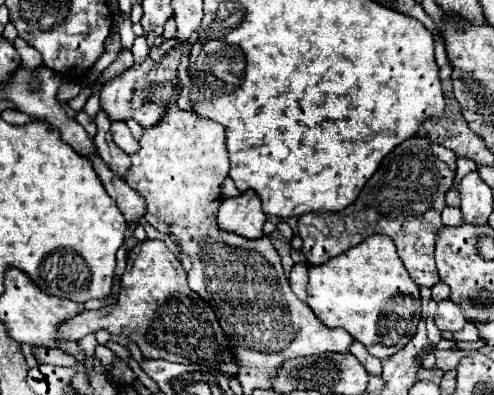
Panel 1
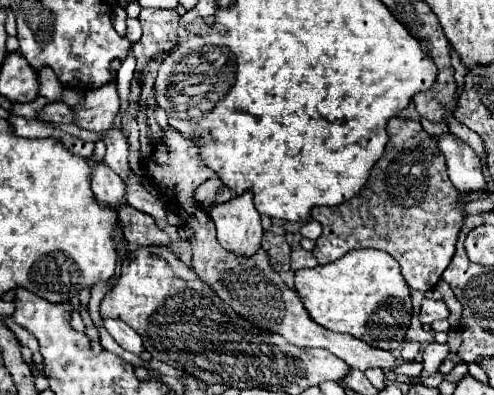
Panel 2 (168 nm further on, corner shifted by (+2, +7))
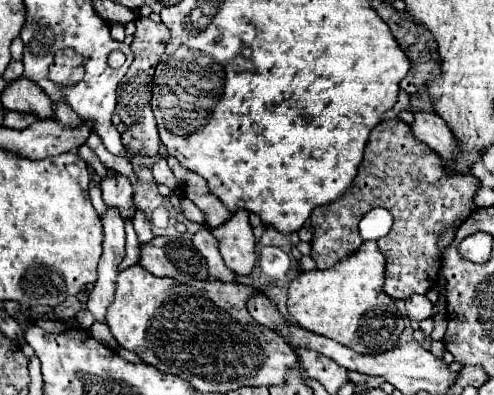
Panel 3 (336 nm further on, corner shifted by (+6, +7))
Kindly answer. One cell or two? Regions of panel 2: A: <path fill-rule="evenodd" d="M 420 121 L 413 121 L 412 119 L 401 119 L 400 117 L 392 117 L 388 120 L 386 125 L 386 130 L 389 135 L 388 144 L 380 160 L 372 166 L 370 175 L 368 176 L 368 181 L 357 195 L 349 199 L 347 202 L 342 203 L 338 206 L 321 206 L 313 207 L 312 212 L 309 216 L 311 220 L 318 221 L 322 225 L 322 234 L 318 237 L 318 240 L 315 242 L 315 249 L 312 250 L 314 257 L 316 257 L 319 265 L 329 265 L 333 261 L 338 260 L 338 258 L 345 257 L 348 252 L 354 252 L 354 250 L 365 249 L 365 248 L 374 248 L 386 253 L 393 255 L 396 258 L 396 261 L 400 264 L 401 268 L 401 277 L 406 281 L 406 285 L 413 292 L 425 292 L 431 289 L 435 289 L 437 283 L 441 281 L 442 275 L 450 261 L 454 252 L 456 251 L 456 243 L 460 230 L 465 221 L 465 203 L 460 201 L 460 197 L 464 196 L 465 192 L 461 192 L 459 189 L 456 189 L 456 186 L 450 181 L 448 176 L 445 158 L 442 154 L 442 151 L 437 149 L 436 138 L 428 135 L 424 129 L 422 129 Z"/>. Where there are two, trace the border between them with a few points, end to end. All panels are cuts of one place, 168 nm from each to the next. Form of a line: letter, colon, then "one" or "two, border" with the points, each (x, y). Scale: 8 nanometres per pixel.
A: one

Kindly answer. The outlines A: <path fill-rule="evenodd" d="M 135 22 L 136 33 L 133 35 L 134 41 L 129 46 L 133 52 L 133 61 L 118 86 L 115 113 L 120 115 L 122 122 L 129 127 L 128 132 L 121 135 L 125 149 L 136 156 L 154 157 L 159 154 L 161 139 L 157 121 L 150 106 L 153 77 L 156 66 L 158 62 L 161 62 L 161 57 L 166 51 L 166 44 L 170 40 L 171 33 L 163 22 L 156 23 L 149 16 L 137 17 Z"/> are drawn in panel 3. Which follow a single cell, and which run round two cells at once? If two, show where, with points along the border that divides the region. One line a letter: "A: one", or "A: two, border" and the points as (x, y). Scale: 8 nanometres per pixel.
A: one

